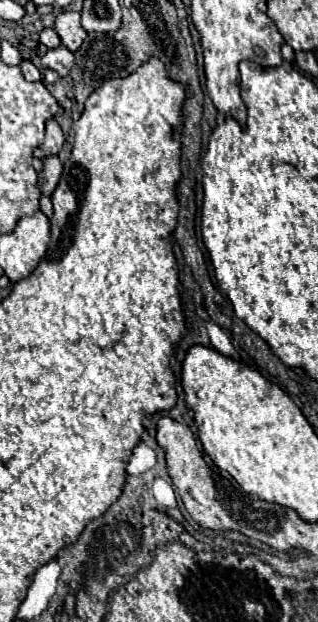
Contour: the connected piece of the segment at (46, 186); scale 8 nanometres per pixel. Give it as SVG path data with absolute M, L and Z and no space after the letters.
M57 156L53 158L45 158L45 168L43 168L43 184L41 184L41 192L45 196L51 196L55 186L59 184L59 178L61 178L61 162Z

